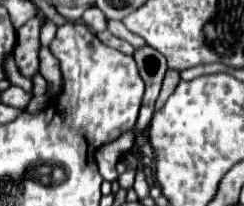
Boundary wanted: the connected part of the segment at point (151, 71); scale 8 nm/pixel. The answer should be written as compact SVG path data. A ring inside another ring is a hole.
M144 46L144 50L136 50L134 52L134 60L138 64L140 76L146 84L146 92L142 98L142 108L140 108L140 116L136 122L136 132L144 132L152 120L154 114L154 102L160 94L162 88L162 78L166 72L166 62L164 56L158 50L152 50L150 46Z

